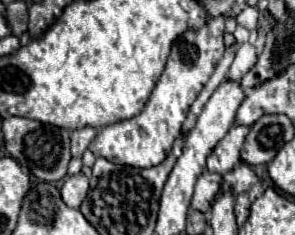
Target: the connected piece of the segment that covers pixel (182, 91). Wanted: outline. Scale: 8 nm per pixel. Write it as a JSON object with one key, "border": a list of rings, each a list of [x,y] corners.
{"border":[[[212,18],[210,24],[214,24],[214,30],[210,30],[208,26],[200,30],[188,30],[172,44],[166,68],[156,82],[146,108],[130,120],[102,128],[90,144],[94,156],[102,156],[114,164],[128,164],[134,168],[158,166],[168,156],[174,138],[180,134],[180,126],[186,120],[190,104],[210,80],[218,60],[224,54],[224,18]]]}

